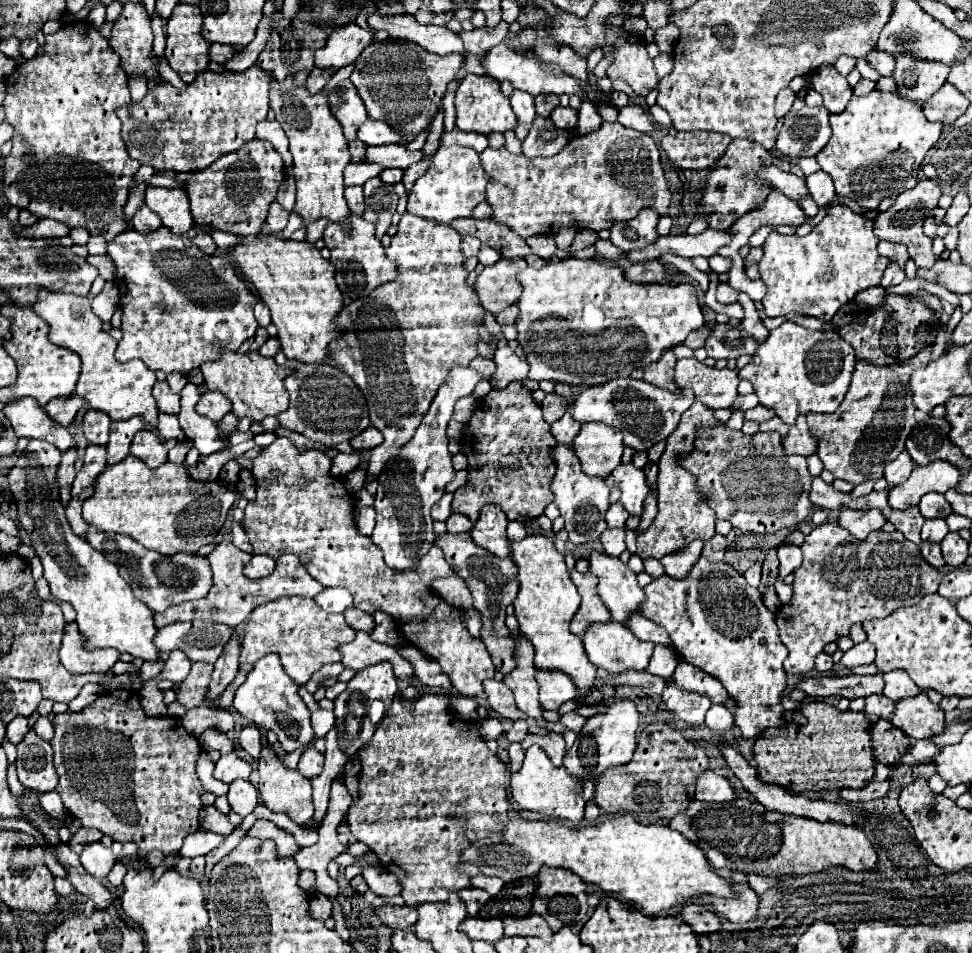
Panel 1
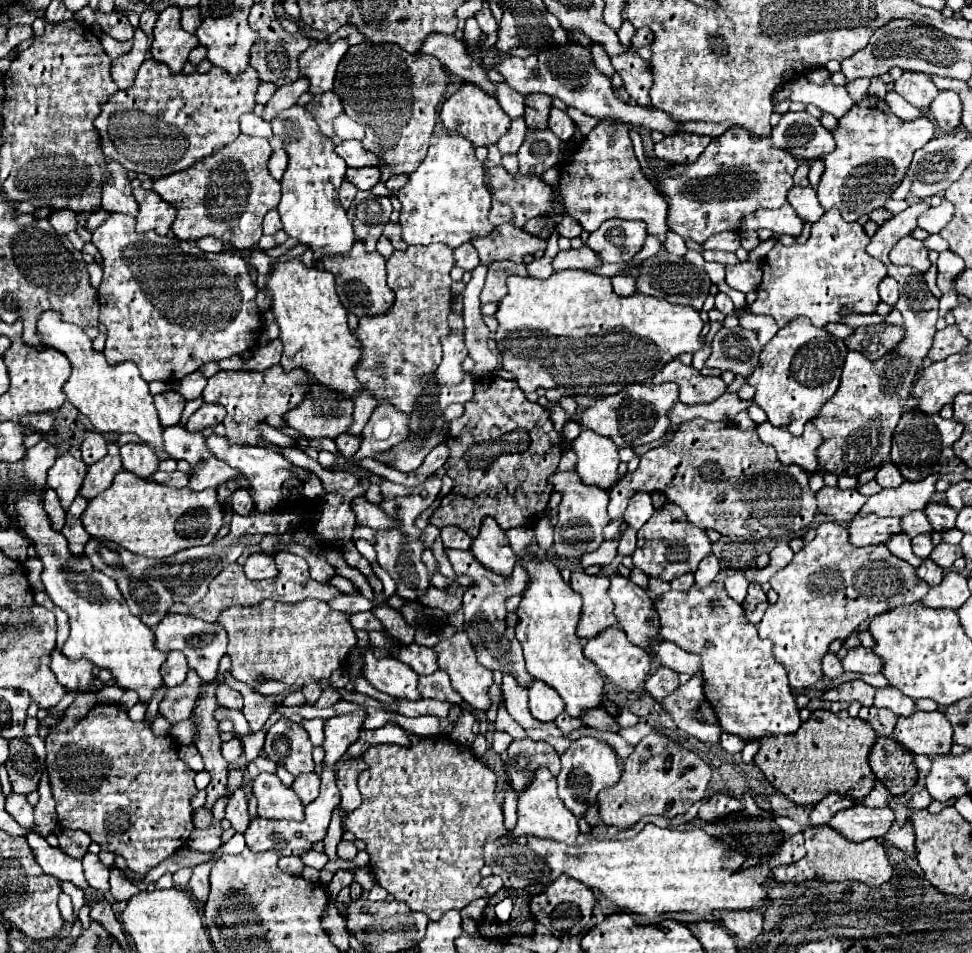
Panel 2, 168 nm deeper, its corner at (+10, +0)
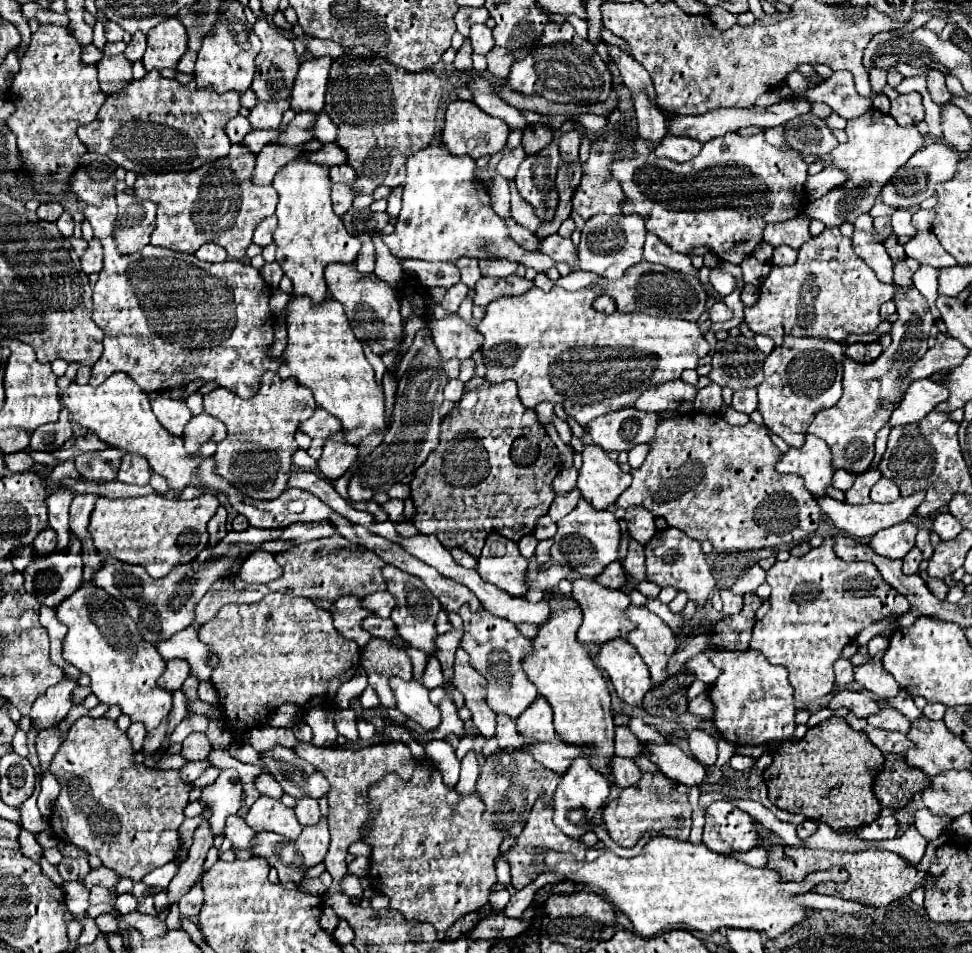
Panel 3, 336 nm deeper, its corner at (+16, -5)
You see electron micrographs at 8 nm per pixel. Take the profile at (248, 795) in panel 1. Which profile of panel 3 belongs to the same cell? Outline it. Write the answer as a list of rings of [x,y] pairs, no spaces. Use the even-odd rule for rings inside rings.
[[[230,816],[226,820],[226,830],[224,836],[232,842],[232,846],[236,850],[248,850],[254,844],[254,836],[256,832],[244,822],[244,818],[240,816]]]

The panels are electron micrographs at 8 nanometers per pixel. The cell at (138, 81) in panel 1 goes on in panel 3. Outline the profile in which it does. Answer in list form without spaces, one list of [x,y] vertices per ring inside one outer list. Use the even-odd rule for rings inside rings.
[[[124,54],[112,56],[110,62],[98,62],[98,82],[104,94],[114,94],[126,88],[132,80],[132,64],[124,60]]]

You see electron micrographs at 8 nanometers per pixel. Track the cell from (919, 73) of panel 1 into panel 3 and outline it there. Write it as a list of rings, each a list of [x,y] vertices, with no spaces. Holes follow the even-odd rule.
[[[918,92],[912,94],[902,94],[892,102],[890,116],[900,124],[900,126],[910,126],[918,124],[924,120],[924,106],[922,106],[922,96]]]

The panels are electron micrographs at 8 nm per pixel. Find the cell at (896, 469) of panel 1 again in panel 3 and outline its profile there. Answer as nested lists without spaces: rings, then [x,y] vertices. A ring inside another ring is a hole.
[[[880,478],[872,486],[872,492],[870,492],[870,500],[872,502],[894,502],[898,498],[900,498],[898,486],[892,480],[888,480],[888,478]]]

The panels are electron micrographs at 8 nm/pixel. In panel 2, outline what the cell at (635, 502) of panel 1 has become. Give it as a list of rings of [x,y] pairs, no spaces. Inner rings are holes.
[[[634,493],[634,497],[630,497],[630,505],[624,513],[624,521],[630,527],[640,529],[652,515],[654,515],[654,507],[650,501],[650,495],[648,493]]]

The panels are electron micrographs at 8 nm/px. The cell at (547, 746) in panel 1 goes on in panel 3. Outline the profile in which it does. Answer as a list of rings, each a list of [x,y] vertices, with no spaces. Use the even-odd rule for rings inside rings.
[[[500,750],[488,756],[480,768],[480,778],[476,782],[476,794],[486,804],[484,820],[494,824],[498,830],[502,830],[508,836],[518,836],[520,830],[524,828],[524,822],[528,820],[528,814],[536,798],[544,798],[548,806],[552,804],[558,780],[560,776],[540,766],[528,750],[516,750],[512,754]]]

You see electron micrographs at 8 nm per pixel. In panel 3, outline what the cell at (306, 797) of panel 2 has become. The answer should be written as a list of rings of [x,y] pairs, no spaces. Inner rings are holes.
[[[302,798],[298,800],[296,804],[296,818],[302,826],[310,826],[314,822],[320,822],[320,808],[318,808],[318,802],[314,798]]]

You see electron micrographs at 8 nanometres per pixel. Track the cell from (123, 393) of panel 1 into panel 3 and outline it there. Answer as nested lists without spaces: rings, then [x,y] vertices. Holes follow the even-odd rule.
[[[120,372],[116,376],[110,376],[102,386],[96,386],[96,388],[90,386],[90,384],[86,384],[86,386],[70,384],[66,388],[66,392],[62,394],[62,404],[68,408],[74,422],[78,422],[80,426],[94,432],[108,446],[144,456],[148,460],[152,472],[166,478],[168,490],[174,498],[178,498],[186,486],[190,486],[202,458],[216,452],[216,444],[208,442],[200,450],[200,460],[198,458],[188,458],[184,454],[182,438],[172,436],[156,420],[156,416],[150,408],[150,402],[148,402],[148,394],[144,394],[140,390],[140,386],[136,386],[136,382],[132,382],[126,374],[120,374]]]

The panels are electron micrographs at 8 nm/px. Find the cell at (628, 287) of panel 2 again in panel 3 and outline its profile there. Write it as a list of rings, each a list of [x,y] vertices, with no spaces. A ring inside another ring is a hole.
[[[600,294],[600,296],[596,296],[596,300],[594,300],[594,310],[604,312],[604,314],[612,314],[612,312],[616,312],[616,304],[614,304],[614,300],[612,300],[610,296]]]

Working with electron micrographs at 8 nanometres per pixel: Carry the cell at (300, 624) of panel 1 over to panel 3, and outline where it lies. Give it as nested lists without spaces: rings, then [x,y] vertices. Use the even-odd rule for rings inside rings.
[[[272,592],[256,604],[226,604],[210,622],[200,628],[200,640],[218,656],[218,666],[212,670],[212,684],[220,698],[224,728],[238,740],[248,730],[266,724],[268,716],[284,702],[296,704],[300,712],[317,706],[328,707],[338,688],[348,682],[360,666],[360,648],[352,640],[340,638],[332,626],[328,610],[314,606],[308,598]]]

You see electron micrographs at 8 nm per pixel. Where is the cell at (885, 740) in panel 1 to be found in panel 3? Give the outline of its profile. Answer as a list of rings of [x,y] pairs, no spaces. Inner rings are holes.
[[[888,754],[882,772],[874,780],[874,794],[882,806],[898,810],[928,786],[930,778],[922,770],[910,768],[900,754]]]

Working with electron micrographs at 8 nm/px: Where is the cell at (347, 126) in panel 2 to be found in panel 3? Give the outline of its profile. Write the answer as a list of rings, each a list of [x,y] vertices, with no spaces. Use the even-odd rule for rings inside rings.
[[[318,114],[316,122],[314,122],[314,138],[320,140],[322,144],[328,144],[328,142],[334,142],[336,140],[336,126],[332,124],[332,120],[328,118],[328,114]]]

